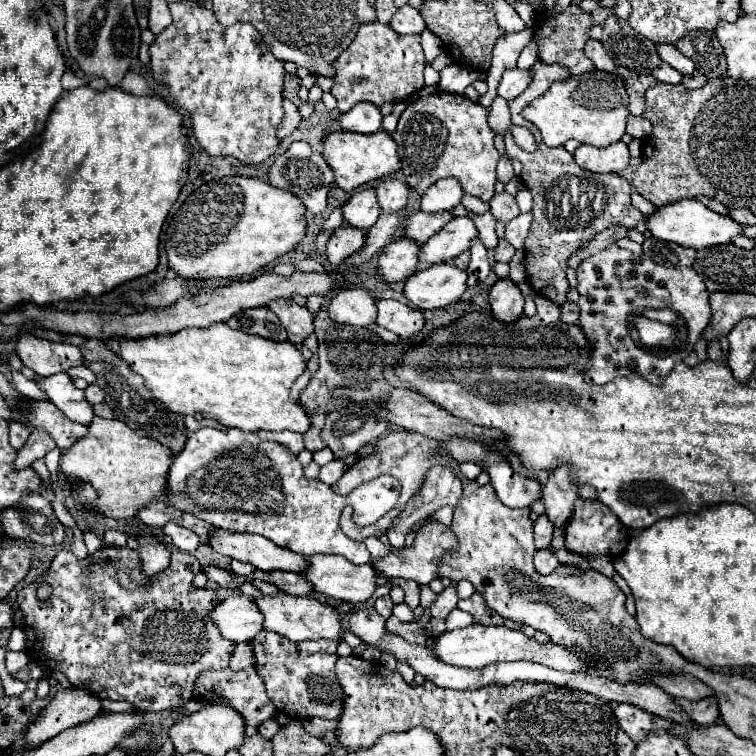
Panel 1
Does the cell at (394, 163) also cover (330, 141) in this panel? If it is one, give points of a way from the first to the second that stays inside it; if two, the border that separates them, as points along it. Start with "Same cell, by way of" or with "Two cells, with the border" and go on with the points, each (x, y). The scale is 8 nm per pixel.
Same cell, by way of (347, 150)

